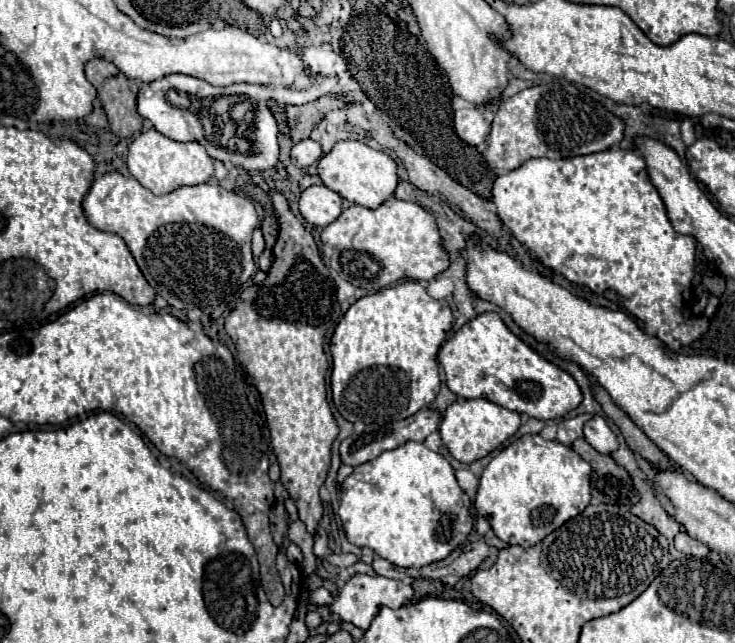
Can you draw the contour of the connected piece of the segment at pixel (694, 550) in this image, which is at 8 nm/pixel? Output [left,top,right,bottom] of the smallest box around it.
[675,532,709,558]

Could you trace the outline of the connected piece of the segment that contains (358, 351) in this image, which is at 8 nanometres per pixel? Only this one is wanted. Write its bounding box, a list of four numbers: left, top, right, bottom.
[331,280,451,424]

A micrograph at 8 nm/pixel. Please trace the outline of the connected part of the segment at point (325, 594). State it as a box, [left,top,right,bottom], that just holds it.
[309,587,334,606]

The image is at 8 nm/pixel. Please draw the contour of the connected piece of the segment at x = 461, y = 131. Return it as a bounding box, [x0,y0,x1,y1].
[455,106,489,146]

